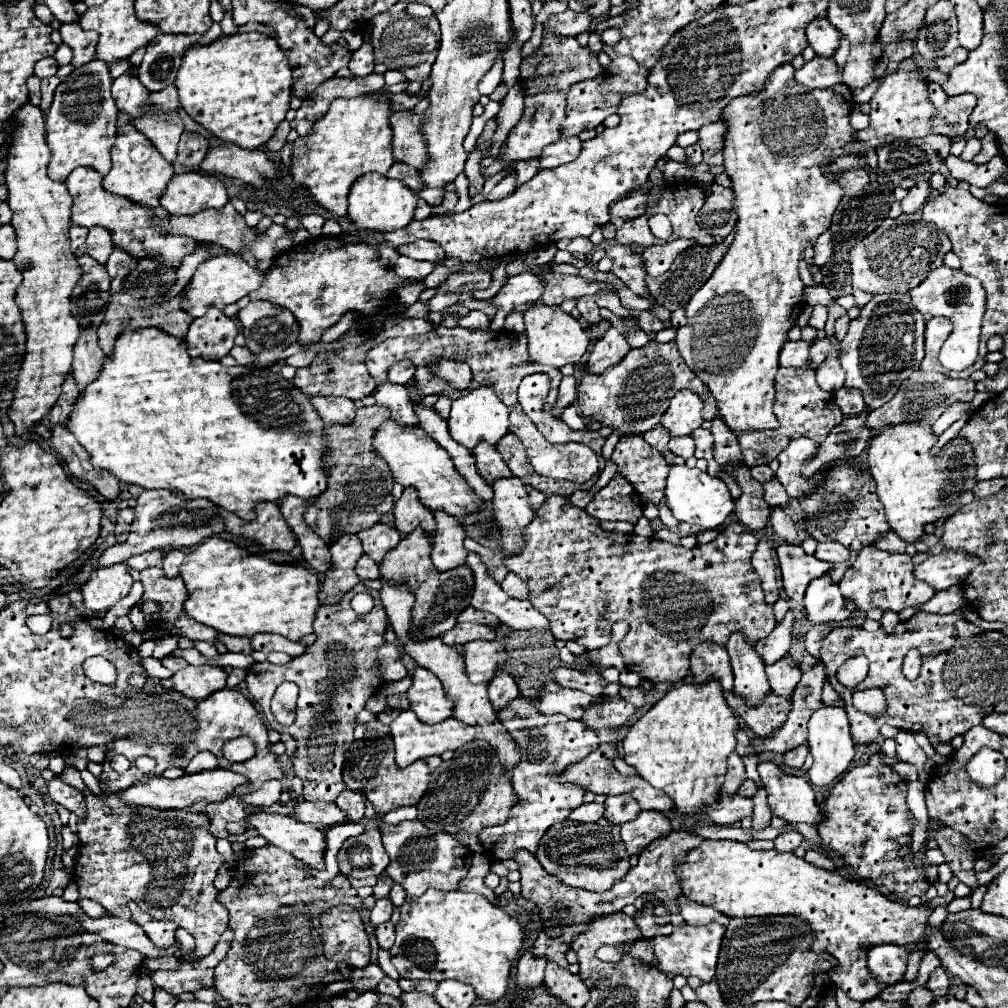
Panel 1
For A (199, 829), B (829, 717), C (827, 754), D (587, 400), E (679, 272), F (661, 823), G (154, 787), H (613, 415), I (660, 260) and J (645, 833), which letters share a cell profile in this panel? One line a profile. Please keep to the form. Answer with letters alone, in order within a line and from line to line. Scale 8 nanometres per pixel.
A
B C
D H
E
F J
G
I

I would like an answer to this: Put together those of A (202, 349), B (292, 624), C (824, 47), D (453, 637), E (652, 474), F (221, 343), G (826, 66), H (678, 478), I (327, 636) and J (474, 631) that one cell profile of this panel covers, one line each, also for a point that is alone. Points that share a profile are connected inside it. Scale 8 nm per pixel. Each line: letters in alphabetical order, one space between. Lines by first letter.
A F
B
C
D J
E
G
H
I

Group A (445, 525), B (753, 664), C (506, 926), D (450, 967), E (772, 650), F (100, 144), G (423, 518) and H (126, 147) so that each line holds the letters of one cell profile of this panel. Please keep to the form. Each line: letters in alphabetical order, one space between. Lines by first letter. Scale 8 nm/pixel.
A
B
C D
E
F
G
H

